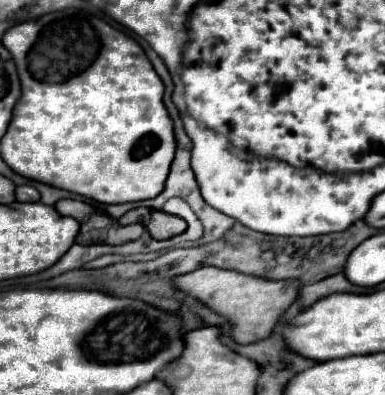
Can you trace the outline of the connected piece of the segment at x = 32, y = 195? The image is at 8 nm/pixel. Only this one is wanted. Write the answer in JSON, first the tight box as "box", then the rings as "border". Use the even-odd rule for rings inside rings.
{"box":[16,185,40,201],"border":[[[20,185],[16,187],[16,201],[38,201],[40,199],[40,193],[30,187],[30,185]]]}

